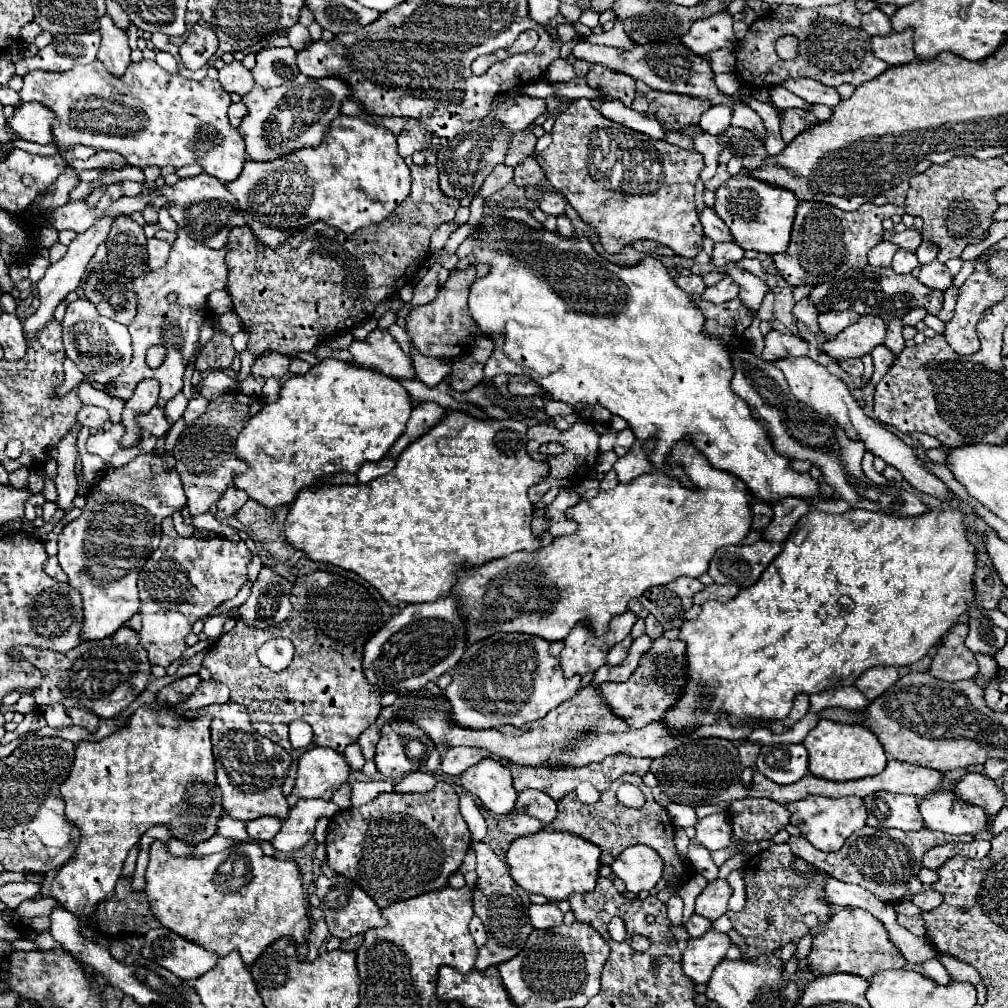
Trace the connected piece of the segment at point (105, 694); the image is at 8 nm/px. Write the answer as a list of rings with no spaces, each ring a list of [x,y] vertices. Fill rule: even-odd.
[[[127,626],[103,642],[81,642],[69,652],[17,646],[11,648],[9,654],[15,660],[31,662],[43,674],[41,686],[31,692],[39,708],[61,704],[67,710],[85,708],[99,718],[113,718],[125,710],[151,680],[151,664],[147,660],[147,652],[143,646],[139,646],[137,632]]]

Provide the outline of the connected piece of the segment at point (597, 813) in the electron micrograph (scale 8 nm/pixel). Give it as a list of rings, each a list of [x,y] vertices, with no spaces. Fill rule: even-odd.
[[[623,776],[619,780],[615,780],[611,784],[609,790],[601,792],[601,798],[595,802],[595,804],[581,804],[577,800],[577,796],[571,792],[567,794],[559,804],[557,804],[557,818],[553,820],[551,824],[551,830],[555,832],[573,832],[577,836],[581,836],[583,840],[587,842],[593,842],[601,848],[601,864],[607,864],[611,866],[613,860],[627,848],[627,846],[633,846],[633,844],[645,844],[649,848],[653,848],[665,862],[665,880],[667,880],[667,886],[677,886],[679,878],[683,878],[685,874],[691,876],[689,872],[689,864],[683,862],[679,856],[677,856],[677,850],[675,850],[675,830],[673,830],[673,822],[667,814],[665,808],[661,808],[653,796],[651,796],[651,788],[645,788],[642,778],[635,778],[635,776]],[[623,782],[635,782],[643,794],[645,794],[645,804],[639,808],[639,810],[633,810],[633,808],[627,808],[623,806],[619,800],[617,800],[617,788],[623,784]]]

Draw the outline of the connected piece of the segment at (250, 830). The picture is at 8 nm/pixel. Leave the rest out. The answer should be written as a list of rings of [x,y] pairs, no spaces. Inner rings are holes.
[[[257,818],[255,822],[247,822],[247,834],[251,840],[271,840],[279,832],[281,822],[277,818]]]

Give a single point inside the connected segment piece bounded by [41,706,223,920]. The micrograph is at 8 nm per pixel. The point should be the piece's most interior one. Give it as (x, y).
(159, 769)

